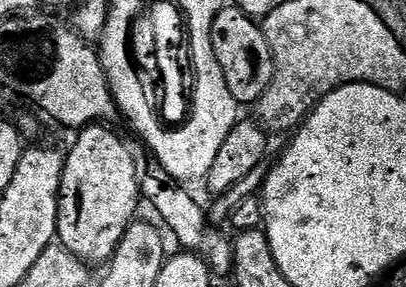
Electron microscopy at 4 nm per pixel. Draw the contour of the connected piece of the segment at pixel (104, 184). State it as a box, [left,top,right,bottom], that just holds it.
[56,123,141,263]

